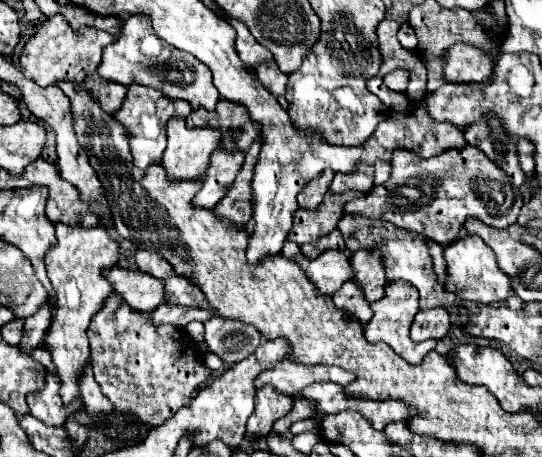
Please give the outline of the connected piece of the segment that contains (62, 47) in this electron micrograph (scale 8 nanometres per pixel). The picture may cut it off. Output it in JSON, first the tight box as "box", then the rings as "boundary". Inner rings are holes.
{"box":[19,16,127,114],"boundary":[[[53,16],[45,20],[41,26],[37,26],[35,34],[27,38],[23,54],[19,56],[19,66],[29,74],[31,80],[35,80],[39,86],[55,86],[63,78],[71,78],[71,82],[77,86],[77,90],[87,90],[89,96],[99,102],[103,110],[109,114],[117,112],[123,96],[127,94],[127,88],[115,82],[105,82],[97,76],[97,66],[101,62],[101,50],[115,42],[119,36],[99,32],[95,28],[85,28],[79,32],[73,32],[63,16]]]}

